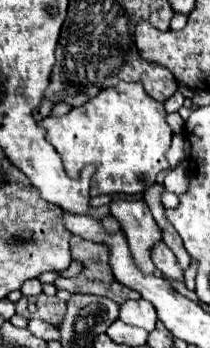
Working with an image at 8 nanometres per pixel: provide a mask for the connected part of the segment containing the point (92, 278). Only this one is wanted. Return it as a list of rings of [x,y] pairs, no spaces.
[[[80,236],[70,238],[70,250],[72,260],[82,262],[82,272],[74,278],[58,278],[54,282],[56,288],[64,288],[68,292],[76,294],[98,294],[106,296],[118,304],[124,304],[126,300],[138,300],[138,292],[130,288],[122,288],[108,266],[108,252],[102,244],[90,244],[82,240]]]

